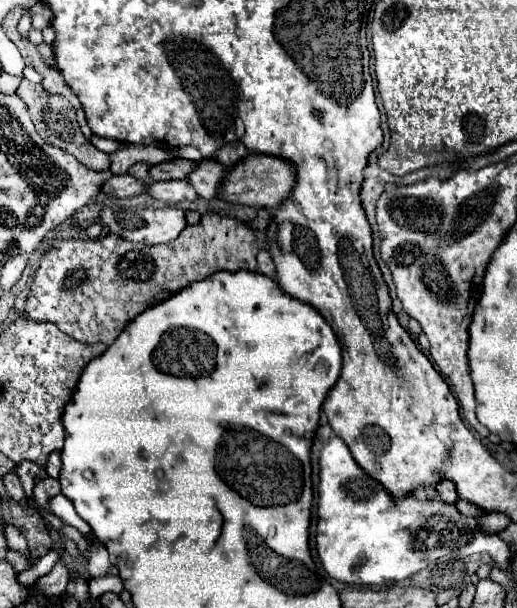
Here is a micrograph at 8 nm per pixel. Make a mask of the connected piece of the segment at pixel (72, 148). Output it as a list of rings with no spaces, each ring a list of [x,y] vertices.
[[[22,78],[16,94],[26,102],[28,110],[30,110],[30,116],[32,116],[32,122],[36,126],[36,132],[52,146],[58,146],[66,152],[70,152],[72,156],[76,156],[86,168],[90,170],[108,170],[110,168],[110,156],[100,152],[98,148],[94,148],[88,140],[82,138],[82,132],[80,132],[80,126],[78,126],[78,120],[76,120],[76,110],[74,106],[62,96],[62,100],[54,100],[54,94],[44,90],[42,84],[34,84],[34,82],[28,82],[26,78]]]

